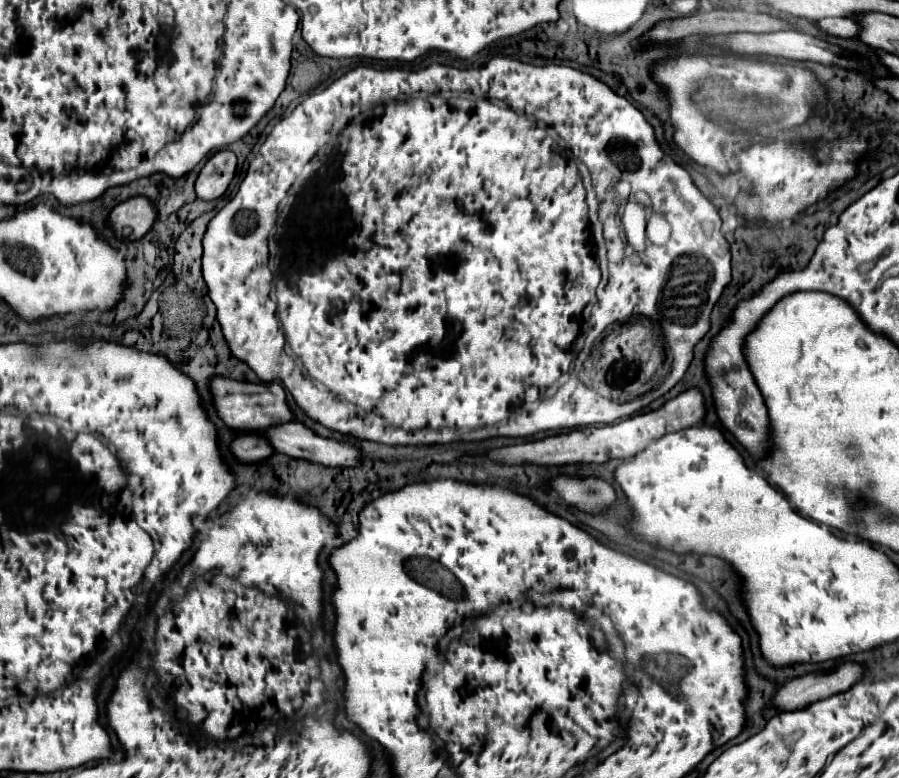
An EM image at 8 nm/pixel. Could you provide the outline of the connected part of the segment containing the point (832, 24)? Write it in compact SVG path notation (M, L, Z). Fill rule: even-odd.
M852 17L822 19L818 25L822 31L826 31L830 35L838 35L838 37L858 37L858 33L860 33L860 25Z

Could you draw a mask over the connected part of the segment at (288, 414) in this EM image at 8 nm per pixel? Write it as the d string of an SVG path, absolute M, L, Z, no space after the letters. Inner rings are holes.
M214 377L212 395L218 417L238 431L262 431L280 423L294 421L294 411L288 407L286 393L278 383L244 383L226 377Z

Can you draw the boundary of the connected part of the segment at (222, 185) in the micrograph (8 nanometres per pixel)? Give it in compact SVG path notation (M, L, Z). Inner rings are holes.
M218 151L202 167L196 179L196 197L202 201L214 201L222 197L234 177L236 155L232 151Z

